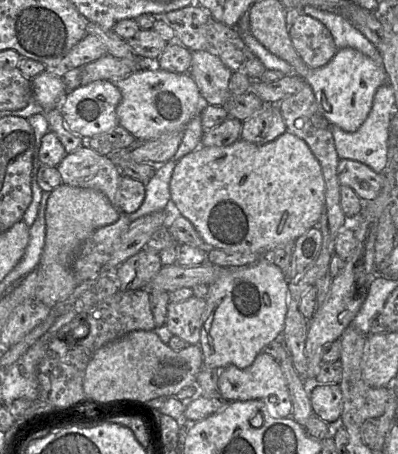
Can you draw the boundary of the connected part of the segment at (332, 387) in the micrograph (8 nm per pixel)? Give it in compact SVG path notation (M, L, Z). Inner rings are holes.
M317 384L309 394L313 413L326 423L340 419L343 401L339 384Z

